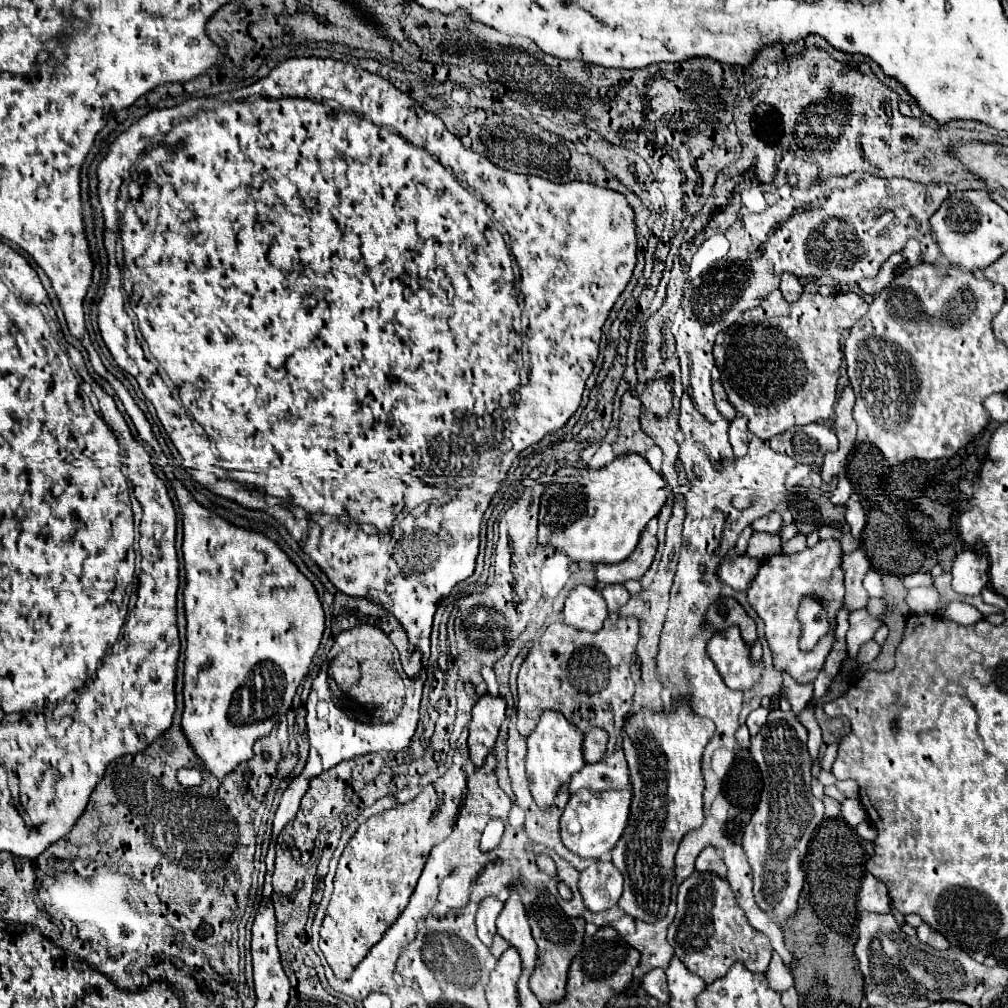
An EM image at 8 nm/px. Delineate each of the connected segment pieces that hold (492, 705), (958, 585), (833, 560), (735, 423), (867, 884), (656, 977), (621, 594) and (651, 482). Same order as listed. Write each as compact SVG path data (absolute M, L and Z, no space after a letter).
M484 694L472 708L472 720L470 720L470 736L468 736L468 748L470 748L470 760L476 768L484 764L484 758L492 752L494 742L498 738L498 730L504 722L506 702L500 696Z
M962 550L952 564L952 588L962 596L978 596L988 584L990 560L980 550Z
M820 540L814 548L806 548L798 554L774 554L762 560L756 578L748 588L748 600L756 608L758 616L764 620L766 638L774 652L774 666L786 670L798 684L814 682L822 664L834 644L834 634L822 638L822 642L812 652L802 652L798 648L800 624L796 620L796 608L804 594L816 594L824 600L828 616L834 620L844 600L844 574L840 568L840 544L836 540Z
M736 416L730 422L730 444L736 458L742 458L748 452L748 428L744 416Z
M868 872L862 880L862 888L858 892L858 898L860 898L860 904L864 906L864 910L868 910L868 912L880 912L880 914L890 912L886 884Z
M662 968L650 970L642 976L642 988L648 992L648 996L660 1000L662 1004L668 1004L668 988L666 988L666 974Z
M614 584L614 586L604 586L602 598L606 600L610 612L618 612L628 602L630 594L628 594L628 590L622 584Z
M638 454L618 456L600 470L584 468L576 482L550 484L544 490L538 544L564 552L572 562L618 564L634 552L642 530L660 512L666 496L664 478Z

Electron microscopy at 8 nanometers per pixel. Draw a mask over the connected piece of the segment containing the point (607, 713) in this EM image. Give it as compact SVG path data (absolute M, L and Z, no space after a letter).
M610 614L610 618L604 622L604 628L596 634L574 630L572 626L566 626L562 622L554 622L534 642L528 658L524 660L524 664L518 672L518 730L520 730L522 736L528 736L536 728L544 710L562 712L584 734L590 728L600 726L610 736L608 750L606 750L604 758L598 760L596 764L584 766L584 770L574 774L574 788L570 788L570 794L576 794L582 788L602 792L602 790L622 790L622 788L630 786L630 774L628 774L628 764L626 764L626 758L624 758L624 752L622 752L620 732L622 732L622 726L624 726L624 718L630 712L632 696L634 696L634 682L632 682L630 666L632 666L632 658L634 658L638 638L640 638L640 626L638 626L638 618L634 618L634 616L612 618L612 614Z

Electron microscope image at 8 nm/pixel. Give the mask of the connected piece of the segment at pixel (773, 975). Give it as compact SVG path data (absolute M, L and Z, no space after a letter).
M776 952L772 954L772 962L770 962L770 966L768 966L766 978L768 978L770 988L776 990L776 992L784 992L784 990L788 990L788 988L794 984L792 970L782 962L782 958L780 958Z

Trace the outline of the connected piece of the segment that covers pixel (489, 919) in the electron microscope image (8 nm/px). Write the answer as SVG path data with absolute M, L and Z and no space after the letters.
M488 896L480 902L478 914L476 914L476 926L478 926L478 938L486 944L492 946L492 936L496 934L496 918L502 912L504 902L498 900L496 896Z

